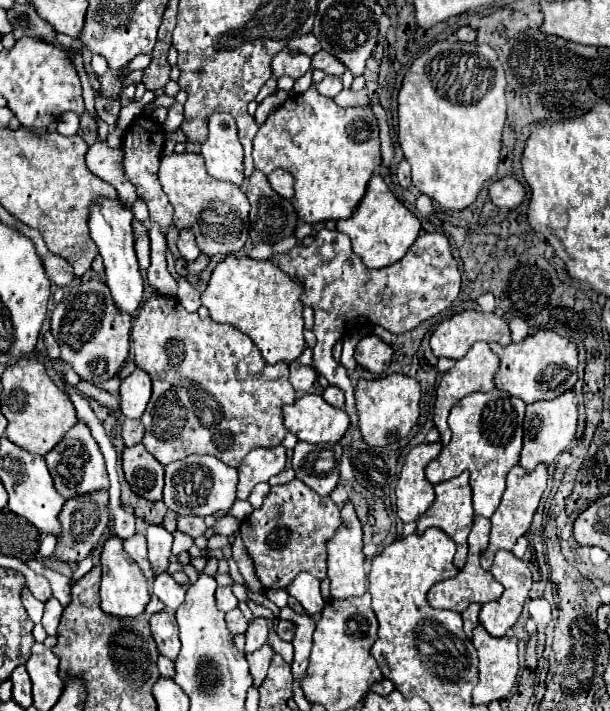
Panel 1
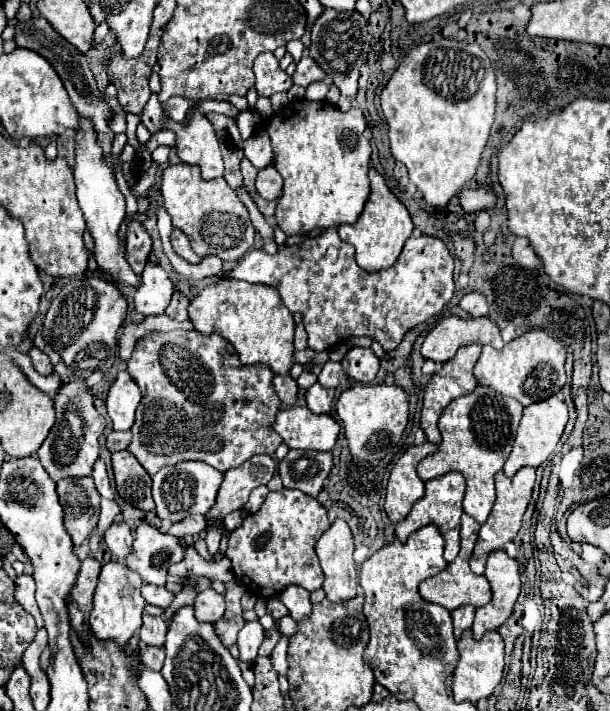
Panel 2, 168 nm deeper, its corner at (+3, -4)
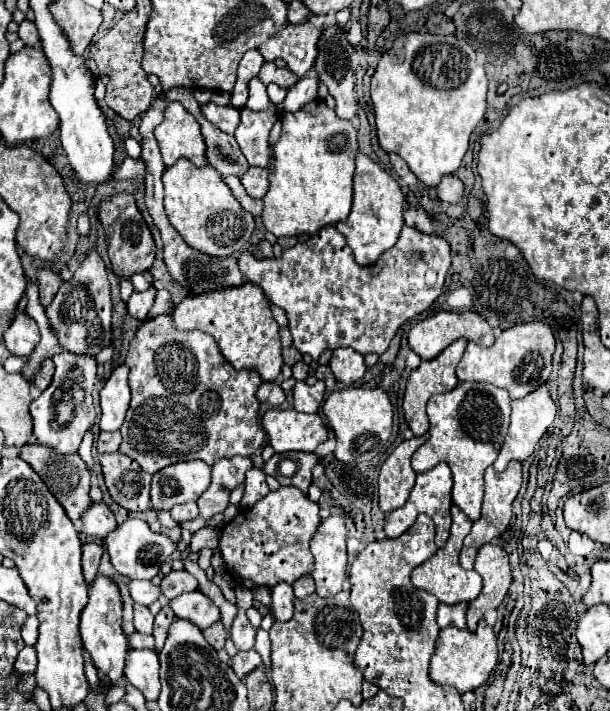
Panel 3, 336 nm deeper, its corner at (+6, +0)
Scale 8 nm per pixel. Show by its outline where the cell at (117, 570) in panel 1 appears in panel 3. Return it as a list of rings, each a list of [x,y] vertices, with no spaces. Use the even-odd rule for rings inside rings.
[[[96,577],[90,587],[90,601],[80,613],[80,635],[86,651],[90,653],[96,669],[104,673],[112,685],[122,679],[124,661],[126,661],[126,637],[122,633],[122,595],[120,587],[112,577]]]

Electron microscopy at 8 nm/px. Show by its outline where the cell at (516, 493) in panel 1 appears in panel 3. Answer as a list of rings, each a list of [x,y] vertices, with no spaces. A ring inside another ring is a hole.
[[[512,461],[504,473],[498,473],[494,467],[486,469],[484,475],[484,483],[486,483],[486,491],[484,491],[484,505],[482,505],[482,517],[478,521],[474,521],[472,531],[466,535],[464,539],[464,547],[460,551],[460,565],[464,569],[472,569],[474,567],[474,559],[478,555],[478,549],[484,543],[490,543],[492,539],[500,537],[512,519],[512,501],[516,499],[520,485],[522,485],[522,463],[520,461]]]

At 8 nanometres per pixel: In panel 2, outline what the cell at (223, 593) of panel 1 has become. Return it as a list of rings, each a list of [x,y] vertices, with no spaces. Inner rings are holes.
[[[205,589],[195,597],[193,603],[195,609],[195,619],[201,623],[217,623],[221,615],[225,613],[225,601],[221,595],[213,589]]]

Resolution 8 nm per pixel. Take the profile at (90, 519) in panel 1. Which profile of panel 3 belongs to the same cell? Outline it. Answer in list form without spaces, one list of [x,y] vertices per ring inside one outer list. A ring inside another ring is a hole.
[[[34,443],[34,445],[26,445],[22,449],[20,457],[26,463],[30,463],[34,467],[34,471],[42,477],[42,481],[48,485],[52,495],[64,507],[70,521],[78,521],[82,517],[82,513],[90,509],[90,503],[92,503],[92,499],[90,499],[90,469],[78,457],[78,453],[74,453],[74,455],[50,455],[50,451],[46,451],[46,447],[38,447],[38,443]]]

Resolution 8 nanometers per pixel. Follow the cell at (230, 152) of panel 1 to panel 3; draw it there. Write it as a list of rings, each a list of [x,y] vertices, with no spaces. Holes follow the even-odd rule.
[[[168,103],[164,123],[154,131],[166,167],[174,165],[180,157],[190,159],[194,165],[208,165],[206,143],[202,139],[200,123],[180,103]]]

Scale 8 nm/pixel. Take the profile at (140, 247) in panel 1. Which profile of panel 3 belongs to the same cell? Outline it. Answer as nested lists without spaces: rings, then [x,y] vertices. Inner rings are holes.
[[[124,193],[124,195],[114,195],[114,197],[106,199],[100,205],[100,223],[108,237],[108,255],[110,255],[112,269],[116,275],[130,277],[134,273],[144,273],[152,267],[154,251],[156,251],[154,239],[150,235],[146,221],[142,219],[132,195]]]

